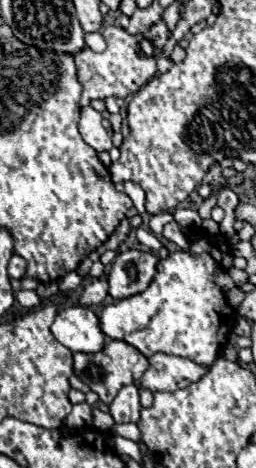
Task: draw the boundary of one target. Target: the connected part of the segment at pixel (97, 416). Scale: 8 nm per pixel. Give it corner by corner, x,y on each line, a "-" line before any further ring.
94,408
92,410
93,413
93,425
95,428
102,432
109,431
112,426
115,424
113,418
109,413
102,412
101,410

